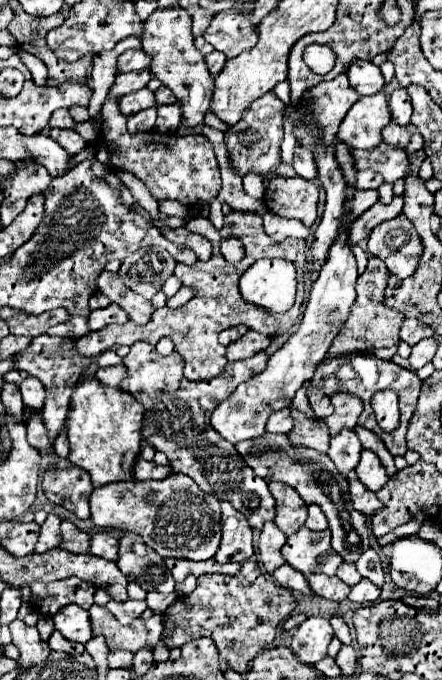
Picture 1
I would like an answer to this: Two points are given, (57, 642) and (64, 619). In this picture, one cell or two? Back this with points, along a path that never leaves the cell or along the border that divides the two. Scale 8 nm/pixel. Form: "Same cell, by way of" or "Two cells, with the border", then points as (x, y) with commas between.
Two cells, with the border (55, 630), (60, 631), (60, 633), (62, 633), (62, 635), (66, 639), (68, 639), (68, 641), (85, 644)

